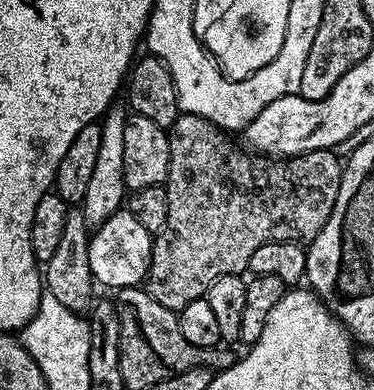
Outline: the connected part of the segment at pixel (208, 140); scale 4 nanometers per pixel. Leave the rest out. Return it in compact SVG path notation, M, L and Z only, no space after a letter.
M187 113L178 114L175 124L168 127L168 132L171 160L169 161L169 171L163 183L167 192L167 224L161 230L161 233L154 237L153 259L149 265L149 275L146 276L143 283L147 293L155 300L159 300L159 304L163 304L163 308L180 312L187 304L191 304L191 300L204 298L205 293L209 291L209 286L215 284L215 280L219 280L219 276L224 274L241 274L248 271L251 252L255 252L255 248L259 248L259 244L267 244L268 242L299 242L308 244L315 240L315 236L319 236L323 224L327 224L327 220L335 208L335 200L339 196L339 184L341 183L341 172L343 169L342 159L337 159L333 150L316 150L306 154L297 154L293 158L258 156L240 145L237 147L229 139L232 137L222 130L221 127L216 126L214 122L208 122L203 116Z

